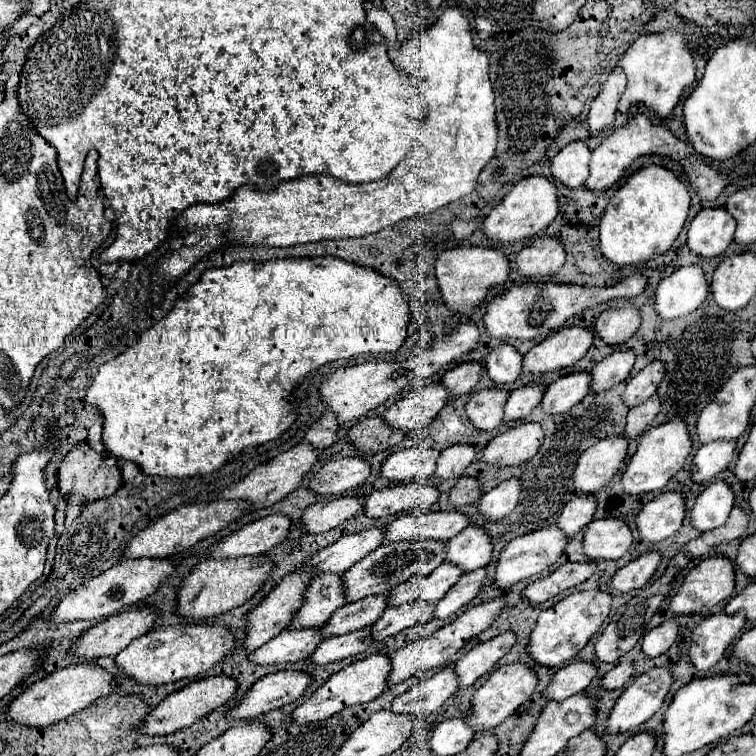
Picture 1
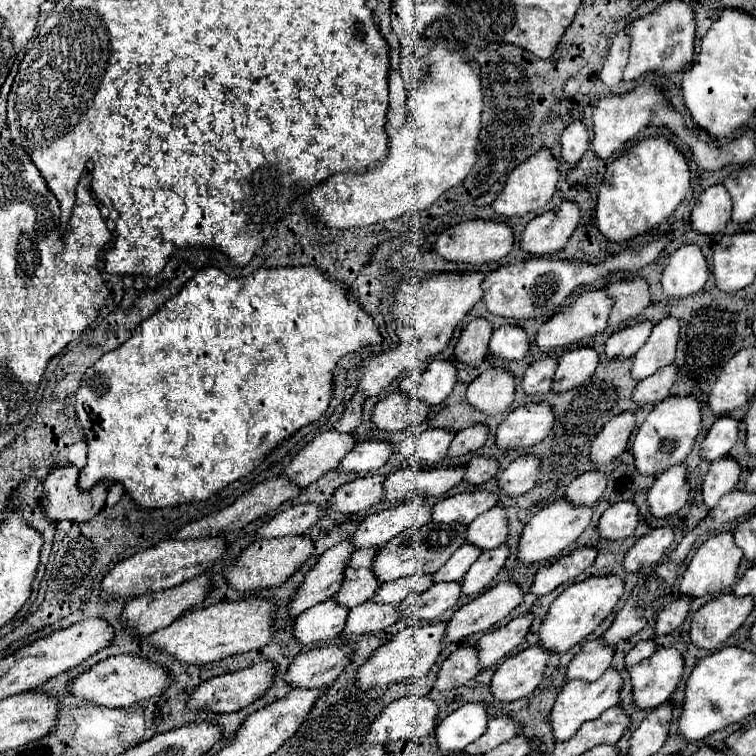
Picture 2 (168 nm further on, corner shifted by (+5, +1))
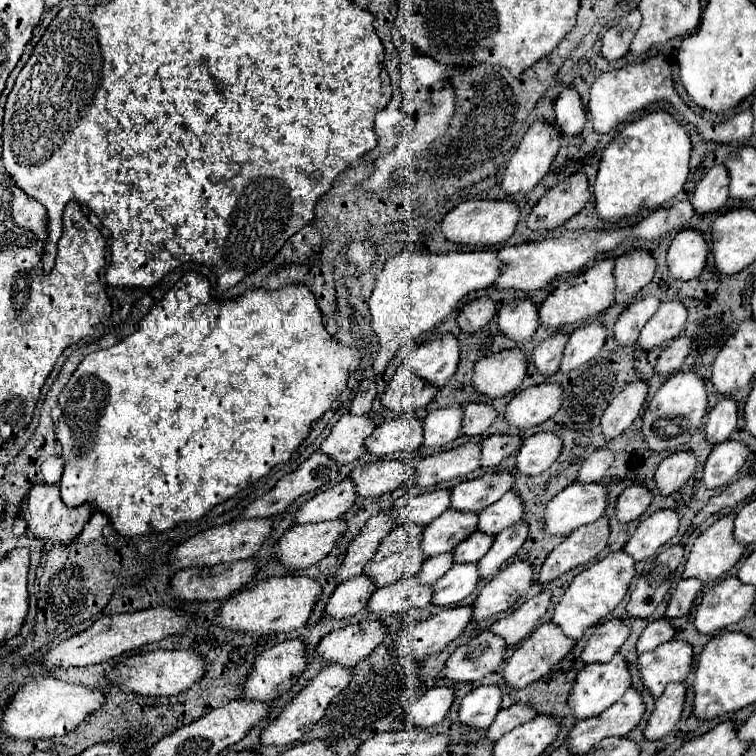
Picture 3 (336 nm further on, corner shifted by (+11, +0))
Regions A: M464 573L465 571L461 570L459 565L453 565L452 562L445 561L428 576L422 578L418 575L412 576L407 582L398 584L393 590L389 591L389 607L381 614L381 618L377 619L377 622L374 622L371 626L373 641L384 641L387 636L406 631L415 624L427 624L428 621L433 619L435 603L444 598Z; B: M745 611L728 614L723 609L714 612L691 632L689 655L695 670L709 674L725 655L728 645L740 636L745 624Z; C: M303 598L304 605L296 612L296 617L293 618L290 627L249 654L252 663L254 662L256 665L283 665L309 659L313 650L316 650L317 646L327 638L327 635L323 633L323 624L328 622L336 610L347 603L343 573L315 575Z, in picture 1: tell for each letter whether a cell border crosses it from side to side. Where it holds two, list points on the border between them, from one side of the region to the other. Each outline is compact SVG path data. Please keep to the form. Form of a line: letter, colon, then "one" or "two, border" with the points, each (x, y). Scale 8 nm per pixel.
A: two, border (435, 602), (418, 597), (398, 605), (389, 606)
B: one
C: two, border (322, 626), (305, 626), (289, 627)

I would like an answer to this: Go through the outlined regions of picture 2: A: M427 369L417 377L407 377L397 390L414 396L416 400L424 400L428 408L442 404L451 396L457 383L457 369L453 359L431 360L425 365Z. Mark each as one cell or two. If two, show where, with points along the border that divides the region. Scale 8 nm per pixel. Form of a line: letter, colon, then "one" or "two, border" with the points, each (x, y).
A: one

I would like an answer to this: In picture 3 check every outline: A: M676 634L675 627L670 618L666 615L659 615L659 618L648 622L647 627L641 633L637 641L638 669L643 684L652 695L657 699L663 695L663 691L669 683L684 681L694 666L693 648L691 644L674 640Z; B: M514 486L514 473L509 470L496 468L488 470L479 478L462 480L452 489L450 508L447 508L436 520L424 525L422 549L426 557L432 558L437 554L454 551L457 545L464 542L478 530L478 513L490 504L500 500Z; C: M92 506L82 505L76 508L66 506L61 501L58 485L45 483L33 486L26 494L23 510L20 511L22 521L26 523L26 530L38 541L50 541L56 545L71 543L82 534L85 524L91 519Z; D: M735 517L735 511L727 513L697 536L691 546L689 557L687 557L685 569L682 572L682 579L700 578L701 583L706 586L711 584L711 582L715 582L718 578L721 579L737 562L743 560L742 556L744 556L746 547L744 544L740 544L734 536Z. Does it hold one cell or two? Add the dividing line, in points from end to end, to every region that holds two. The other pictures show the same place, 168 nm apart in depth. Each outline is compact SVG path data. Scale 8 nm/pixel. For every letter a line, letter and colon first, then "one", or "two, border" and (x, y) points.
A: two, border (673, 639), (668, 639), (653, 649), (639, 655)
B: two, border (450, 508), (455, 507), (462, 511), (477, 513)
C: one
D: one

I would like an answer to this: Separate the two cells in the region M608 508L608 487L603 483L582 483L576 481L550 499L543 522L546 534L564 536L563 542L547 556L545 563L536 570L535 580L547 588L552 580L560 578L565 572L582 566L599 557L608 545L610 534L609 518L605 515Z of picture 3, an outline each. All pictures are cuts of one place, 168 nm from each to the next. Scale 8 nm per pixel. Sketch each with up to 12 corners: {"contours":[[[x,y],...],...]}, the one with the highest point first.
{"contours":[[[576,481],[550,499],[546,534],[569,536],[608,508],[608,487]],[[609,518],[573,530],[537,568],[547,588],[593,562],[608,545]]]}

